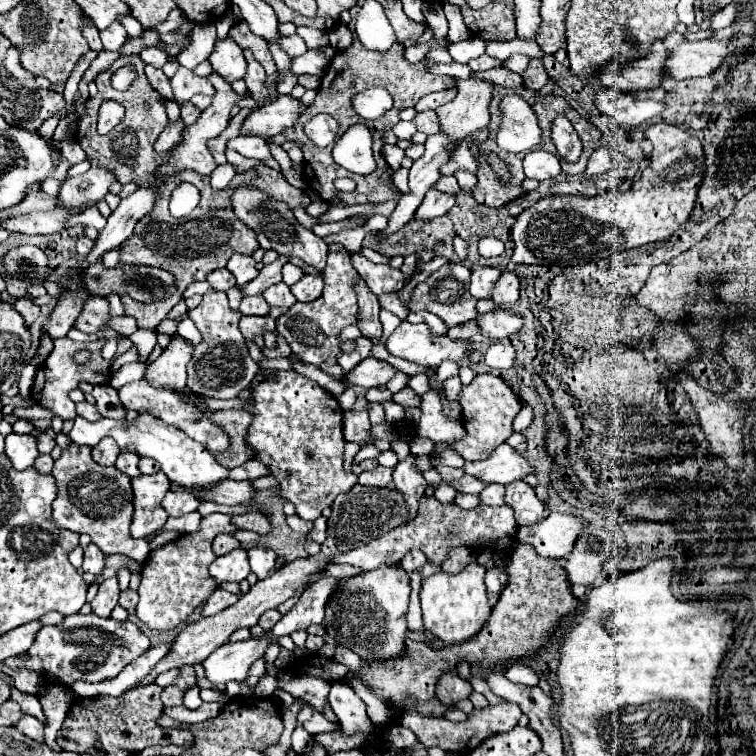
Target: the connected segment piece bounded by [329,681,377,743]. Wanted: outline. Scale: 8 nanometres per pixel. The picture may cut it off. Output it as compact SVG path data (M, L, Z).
M333 681L329 693L329 705L339 719L341 733L363 733L369 743L377 741L375 725L371 723L365 703L355 695L355 691L345 681Z

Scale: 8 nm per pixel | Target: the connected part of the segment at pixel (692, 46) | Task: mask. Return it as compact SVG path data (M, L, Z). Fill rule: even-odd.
M717 39L687 41L673 49L667 61L667 73L675 81L691 77L709 77L727 55L733 53L733 45Z

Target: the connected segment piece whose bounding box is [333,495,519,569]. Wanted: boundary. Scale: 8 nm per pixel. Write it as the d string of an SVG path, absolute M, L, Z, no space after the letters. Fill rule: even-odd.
M423 495L419 499L417 517L413 521L395 527L387 535L381 535L379 539L367 545L351 549L343 555L335 555L333 563L351 563L361 569L377 569L385 563L399 565L407 551L419 549L427 555L429 563L441 565L447 559L449 549L459 547L459 545L471 551L479 551L479 553L499 553L499 555L509 557L509 549L511 549L511 543L515 541L517 527L519 525L513 519L513 509L509 505L501 505L501 507L479 505L467 511L467 509L461 509L457 503L443 505L433 495Z

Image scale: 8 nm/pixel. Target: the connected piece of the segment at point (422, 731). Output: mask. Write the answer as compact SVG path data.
M501 701L499 705L489 705L489 707L483 709L474 709L470 717L462 723L451 723L445 717L441 717L441 719L429 719L429 717L417 713L417 711L405 711L405 715L403 715L403 727L411 729L425 747L443 745L445 751L465 753L465 751L475 749L489 735L513 729L517 725L519 717L521 717L521 709L517 707L517 703L505 703L505 701Z

